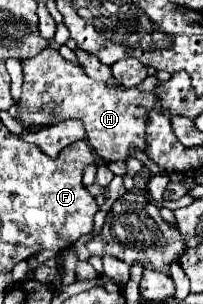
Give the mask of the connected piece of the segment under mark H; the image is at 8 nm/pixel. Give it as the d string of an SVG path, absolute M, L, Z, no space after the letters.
M47 47L33 59L23 61L23 95L19 99L19 115L17 121L23 125L49 125L49 123L59 123L69 117L79 117L85 123L87 131L87 141L91 149L103 159L103 161L125 161L129 155L129 147L139 147L141 151L145 149L145 121L149 109L157 107L157 99L153 93L145 93L139 89L127 89L127 87L117 87L117 85L105 85L89 79L85 71L81 71L79 65L73 65L71 61L65 61L61 53L53 47Z

